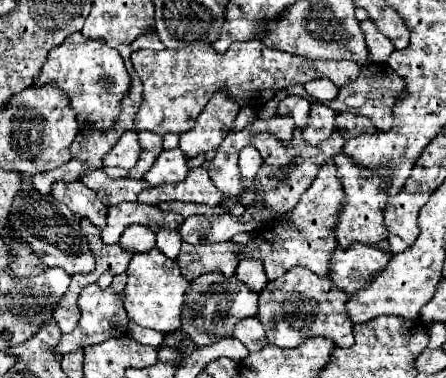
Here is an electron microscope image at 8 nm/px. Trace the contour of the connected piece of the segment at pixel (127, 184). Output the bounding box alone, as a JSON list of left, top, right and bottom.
[81,168,151,206]

